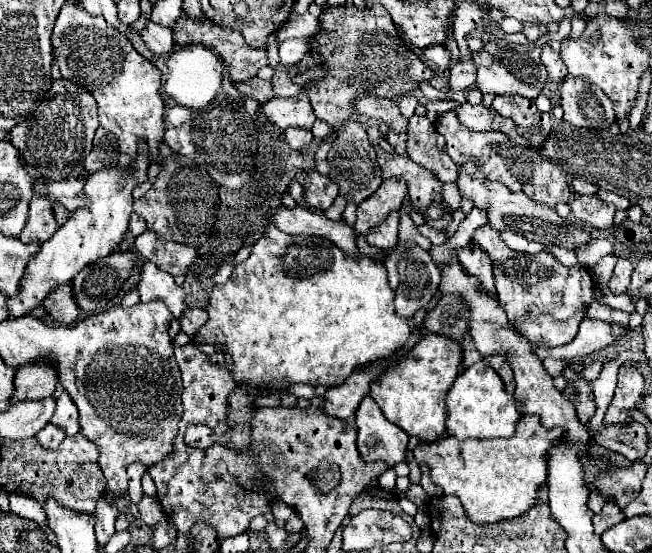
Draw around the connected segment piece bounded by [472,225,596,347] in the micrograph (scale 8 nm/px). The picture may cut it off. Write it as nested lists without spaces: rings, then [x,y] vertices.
[[[490,225],[476,229],[472,241],[480,245],[480,249],[486,249],[486,255],[492,259],[498,303],[508,313],[510,323],[524,337],[528,337],[528,341],[558,347],[570,343],[576,337],[578,325],[586,317],[588,305],[596,301],[596,285],[586,267],[566,267],[546,251],[538,255],[512,251],[500,233]]]

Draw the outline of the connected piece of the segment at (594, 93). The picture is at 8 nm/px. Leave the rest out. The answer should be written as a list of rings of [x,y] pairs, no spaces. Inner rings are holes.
[[[566,75],[558,87],[564,121],[576,127],[608,129],[614,123],[614,107],[606,93],[584,77]]]

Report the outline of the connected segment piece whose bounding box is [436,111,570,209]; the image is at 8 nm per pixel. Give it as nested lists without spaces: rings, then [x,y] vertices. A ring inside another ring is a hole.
[[[448,111],[436,119],[436,131],[444,135],[446,145],[444,151],[450,155],[454,163],[468,163],[472,161],[478,165],[488,181],[500,181],[504,183],[512,193],[524,191],[532,201],[544,203],[548,207],[556,207],[558,203],[568,203],[570,199],[570,187],[564,177],[564,173],[558,169],[558,165],[550,163],[548,159],[540,157],[534,149],[514,145],[510,137],[506,137],[500,131],[470,131],[466,125],[462,125],[454,111]]]

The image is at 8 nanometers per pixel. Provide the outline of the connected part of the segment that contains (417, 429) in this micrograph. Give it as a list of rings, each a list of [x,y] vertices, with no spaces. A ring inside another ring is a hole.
[[[426,333],[424,339],[410,351],[410,355],[396,367],[388,369],[378,383],[372,385],[370,395],[382,409],[388,421],[404,429],[420,441],[434,443],[446,433],[446,393],[458,377],[462,365],[462,347],[458,341]]]

